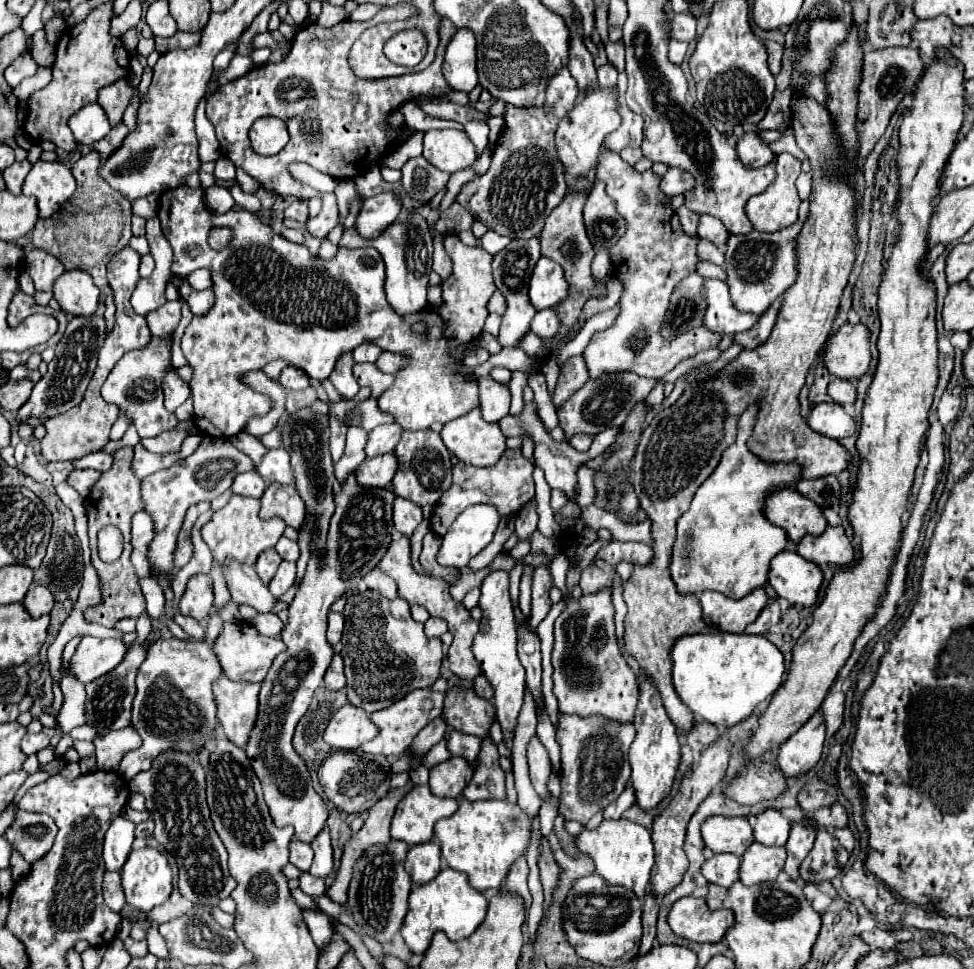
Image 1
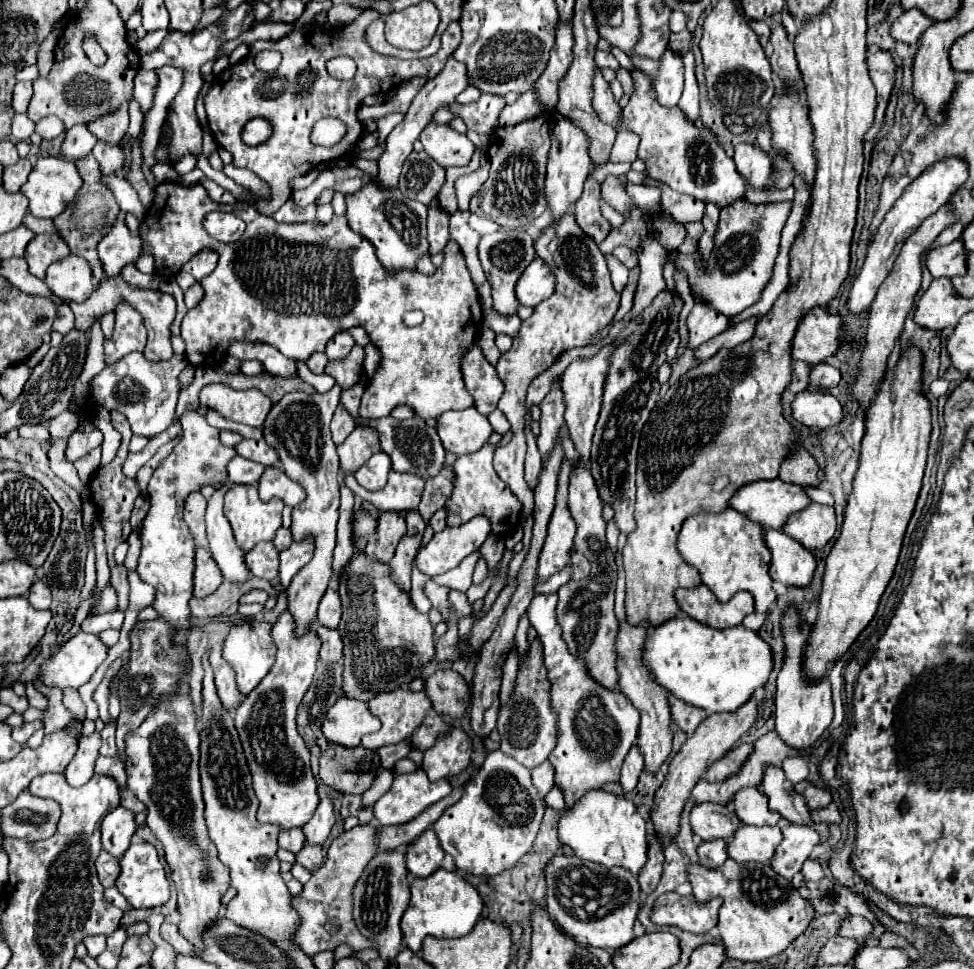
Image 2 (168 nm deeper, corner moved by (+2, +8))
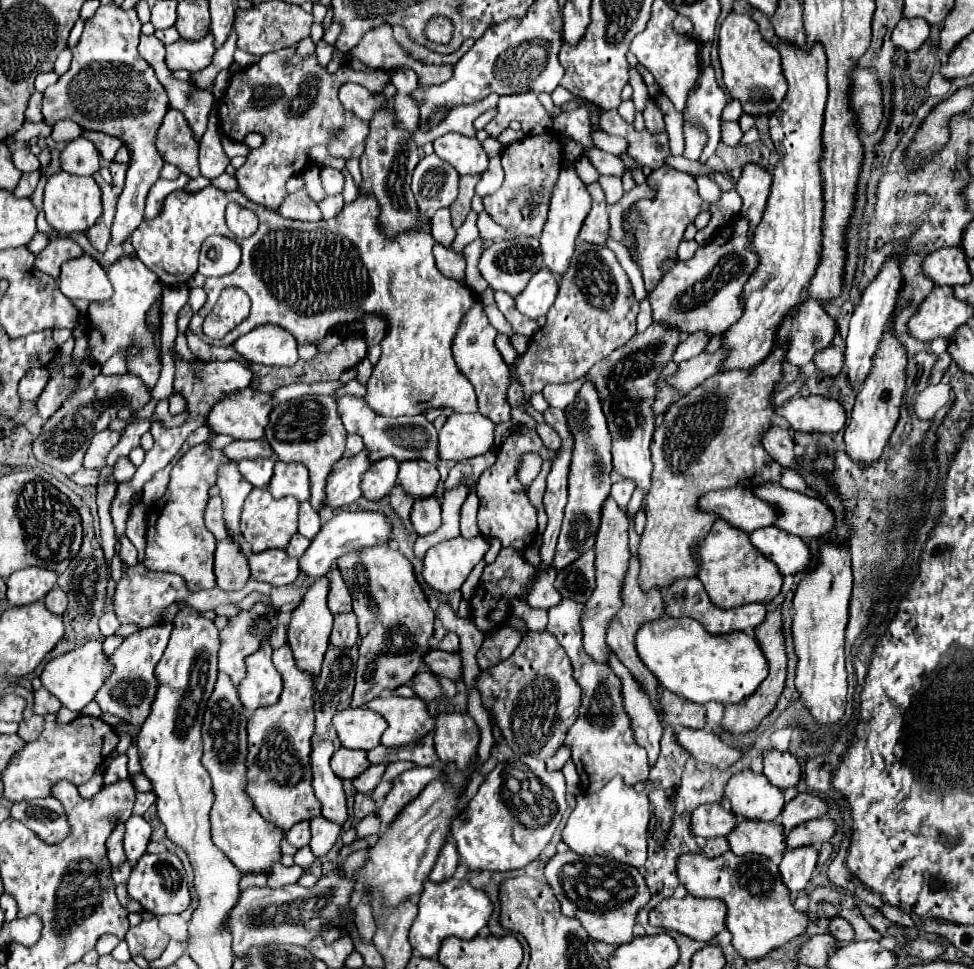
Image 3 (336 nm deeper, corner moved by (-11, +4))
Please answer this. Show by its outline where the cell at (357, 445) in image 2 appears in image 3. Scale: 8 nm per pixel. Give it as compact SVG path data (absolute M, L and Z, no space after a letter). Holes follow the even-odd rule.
M365 449L351 459L337 461L327 477L323 505L329 509L341 509L343 505L351 505L353 501L357 501L361 497L361 473L365 473L367 467L369 461Z

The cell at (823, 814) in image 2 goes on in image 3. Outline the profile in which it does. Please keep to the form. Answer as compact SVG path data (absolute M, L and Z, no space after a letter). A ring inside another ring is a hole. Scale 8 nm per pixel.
M813 819L813 821L805 821L801 825L797 825L795 829L791 829L791 833L787 833L787 849L797 849L797 847L805 847L805 845L813 845L819 847L821 843L829 841L835 833L837 825L831 819Z

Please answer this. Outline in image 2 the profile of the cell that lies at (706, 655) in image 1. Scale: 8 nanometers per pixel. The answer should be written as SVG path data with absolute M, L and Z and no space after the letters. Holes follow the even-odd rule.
M678 615L652 629L644 647L644 661L654 679L672 695L708 713L736 711L758 687L764 687L774 667L772 649L744 625L712 629L688 615Z

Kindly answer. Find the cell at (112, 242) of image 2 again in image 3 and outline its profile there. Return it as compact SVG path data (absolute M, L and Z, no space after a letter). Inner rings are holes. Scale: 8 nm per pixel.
M117 3L101 5L97 13L85 21L79 43L71 47L73 59L69 71L43 93L43 117L47 125L71 119L83 129L101 131L121 139L131 153L125 187L119 195L113 221L111 241L115 245L123 245L123 241L129 239L129 233L143 221L145 197L165 165L157 149L153 149L153 137L169 109L169 99L155 77L153 67L137 53L139 35L141 21L135 9L125 11Z

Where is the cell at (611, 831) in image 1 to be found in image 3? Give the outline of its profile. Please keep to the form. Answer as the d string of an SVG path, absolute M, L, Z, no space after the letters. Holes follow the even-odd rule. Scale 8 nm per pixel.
M615 776L597 793L579 793L577 807L573 809L565 829L563 841L579 855L593 857L605 855L633 867L643 867L647 857L647 825L649 825L649 799L637 793L623 779Z

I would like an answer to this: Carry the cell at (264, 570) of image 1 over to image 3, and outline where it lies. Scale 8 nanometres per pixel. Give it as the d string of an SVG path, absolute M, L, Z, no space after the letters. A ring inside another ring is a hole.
M269 549L263 553L251 553L249 567L251 567L251 577L255 581L263 581L273 587L291 585L299 575L297 559L289 557L285 549Z

